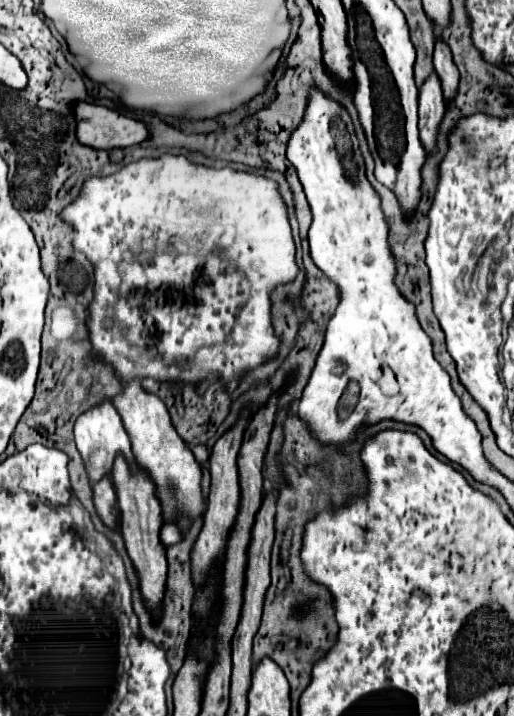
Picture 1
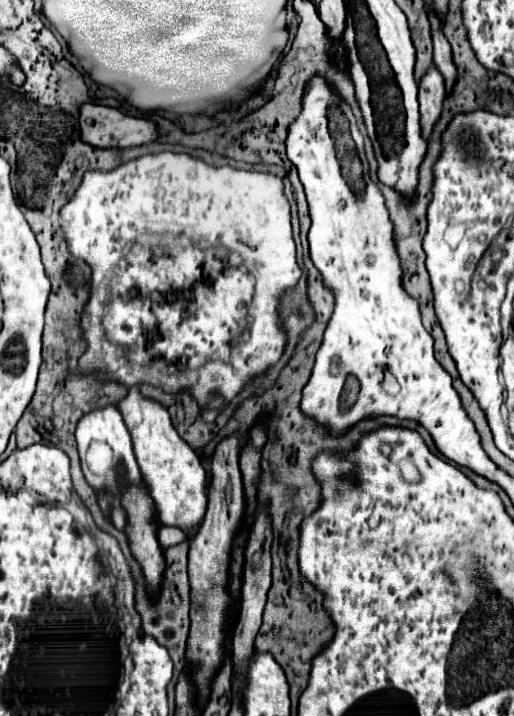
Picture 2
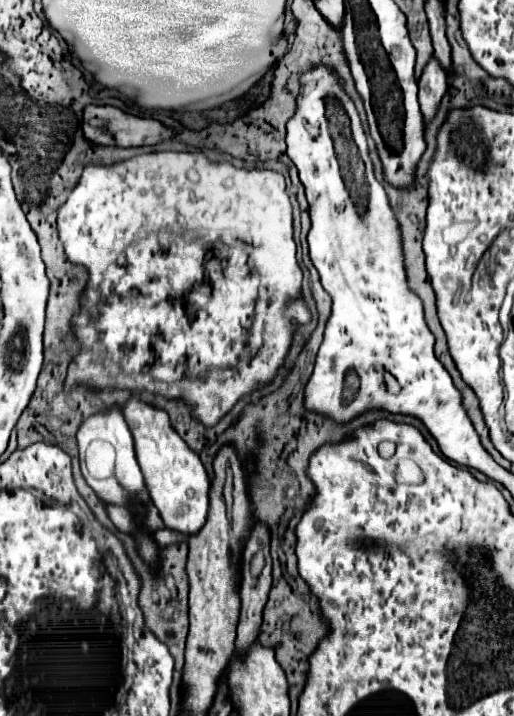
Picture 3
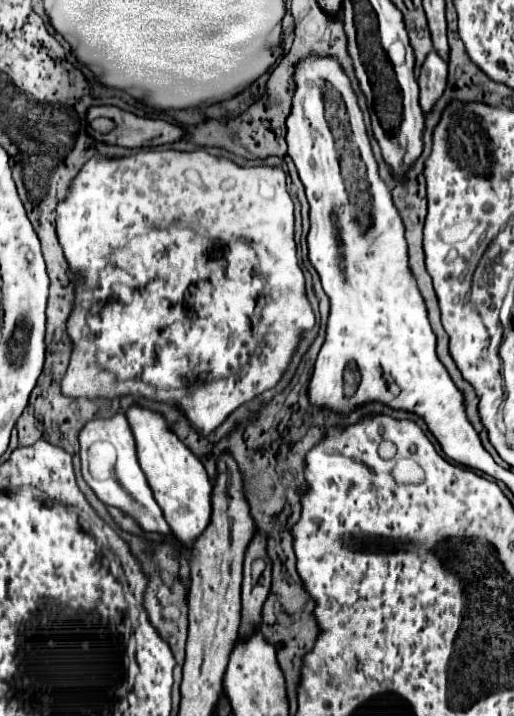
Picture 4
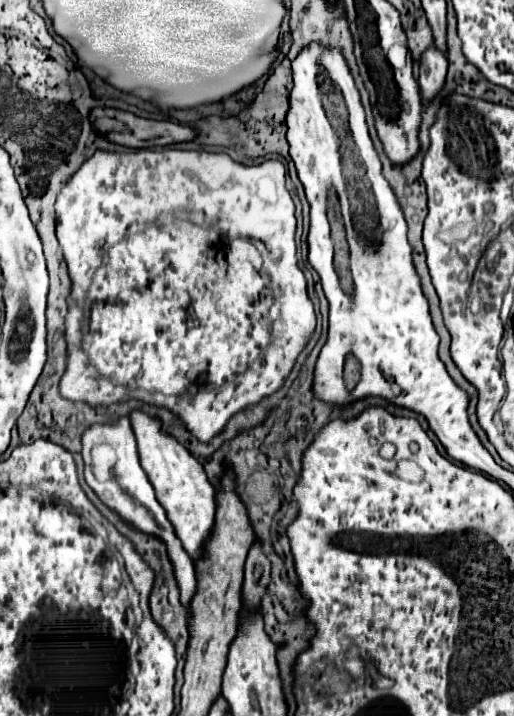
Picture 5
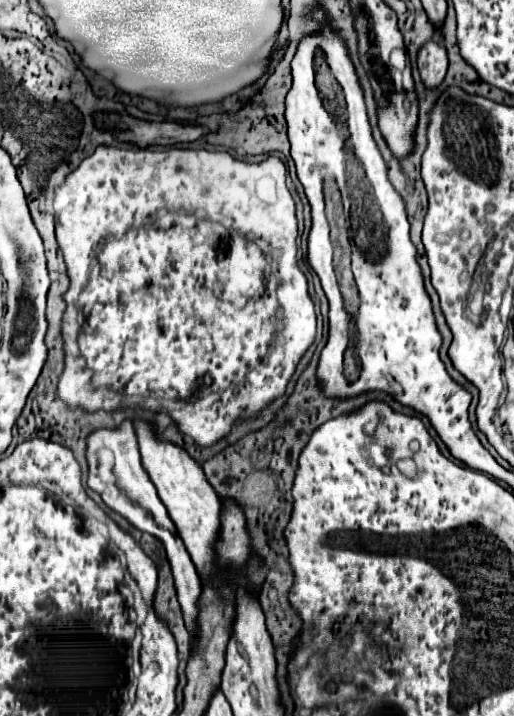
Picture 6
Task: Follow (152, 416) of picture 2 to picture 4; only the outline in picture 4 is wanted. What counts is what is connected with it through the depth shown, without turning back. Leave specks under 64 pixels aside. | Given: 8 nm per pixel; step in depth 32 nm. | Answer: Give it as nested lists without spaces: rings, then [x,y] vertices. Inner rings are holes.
[[[138,404],[126,410],[128,424],[136,438],[136,452],[142,472],[156,504],[160,506],[170,530],[186,548],[192,548],[192,540],[208,526],[212,510],[212,484],[202,462],[188,450],[188,446],[168,428],[166,418],[160,412],[152,412]]]

